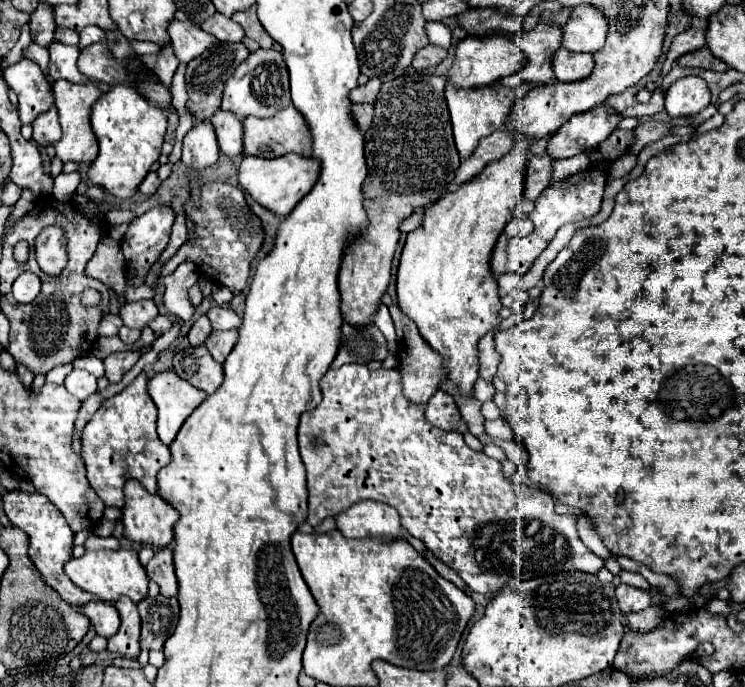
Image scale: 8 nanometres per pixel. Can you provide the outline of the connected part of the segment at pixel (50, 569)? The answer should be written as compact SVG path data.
M16 490L16 492L4 494L4 512L6 512L8 520L12 522L12 526L24 530L30 536L28 556L34 562L36 570L42 574L42 580L48 586L52 586L74 608L80 608L80 606L92 602L94 596L88 594L88 592L84 592L84 590L80 590L78 586L74 586L72 580L62 570L62 566L72 558L74 532L68 528L68 522L60 514L60 510L56 510L52 506L52 502L48 502L48 498L44 498L38 492L36 494L28 494L28 492Z

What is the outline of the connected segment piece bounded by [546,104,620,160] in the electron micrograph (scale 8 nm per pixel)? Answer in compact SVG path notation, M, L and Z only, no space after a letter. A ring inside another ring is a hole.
M594 106L560 126L550 138L546 156L552 160L572 158L586 150L598 148L618 126L620 116L608 106Z

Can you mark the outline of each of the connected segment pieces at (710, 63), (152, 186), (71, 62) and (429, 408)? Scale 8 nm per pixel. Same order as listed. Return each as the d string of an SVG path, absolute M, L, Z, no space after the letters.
M700 48L696 52L680 56L678 64L680 66L698 66L698 68L706 68L706 70L720 70L720 72L728 70L728 66L720 58L712 56L712 52L708 48Z
M148 172L148 176L144 178L144 182L138 186L138 190L140 190L142 194L150 196L150 194L154 194L154 192L158 190L158 186L160 186L160 180L158 180L156 172Z
M52 42L48 46L50 50L50 76L54 80L68 80L74 84L96 84L102 92L106 92L111 88L111 85L101 82L96 82L88 76L84 76L76 62L80 56L80 50L76 46L66 46L60 42Z
M438 390L428 400L424 416L432 426L438 426L442 430L454 430L454 432L460 432L460 434L468 432L464 420L460 418L460 412L454 404L454 398L450 394L442 392L442 390Z

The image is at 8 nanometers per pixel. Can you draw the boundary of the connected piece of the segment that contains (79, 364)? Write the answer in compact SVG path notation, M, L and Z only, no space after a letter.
M84 356L84 358L78 358L76 362L74 362L74 366L76 368L84 368L84 370L88 370L90 374L94 374L94 376L104 376L104 364L102 364L102 360L100 358L96 358L96 356Z

